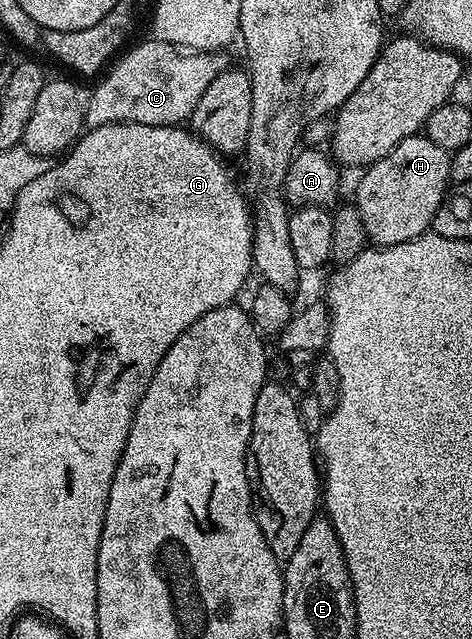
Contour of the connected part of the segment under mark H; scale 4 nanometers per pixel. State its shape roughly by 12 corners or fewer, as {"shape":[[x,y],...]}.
{"shape":[[418,133],[372,162],[353,205],[379,248],[431,230],[451,154]]}

